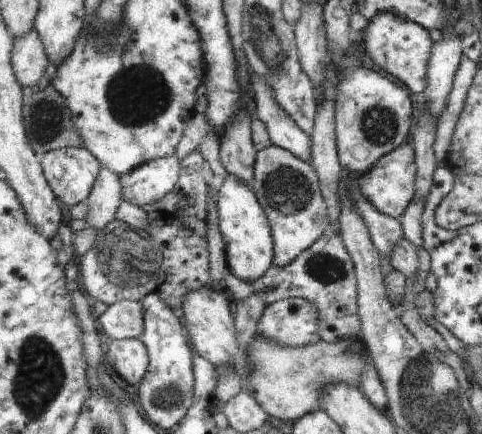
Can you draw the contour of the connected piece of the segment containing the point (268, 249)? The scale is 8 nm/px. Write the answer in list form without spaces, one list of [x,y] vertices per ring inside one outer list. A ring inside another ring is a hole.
[[[226,173],[225,179],[218,182],[216,198],[219,228],[226,245],[225,260],[229,271],[242,281],[260,279],[274,261],[273,237],[264,209],[251,188],[232,173]]]

